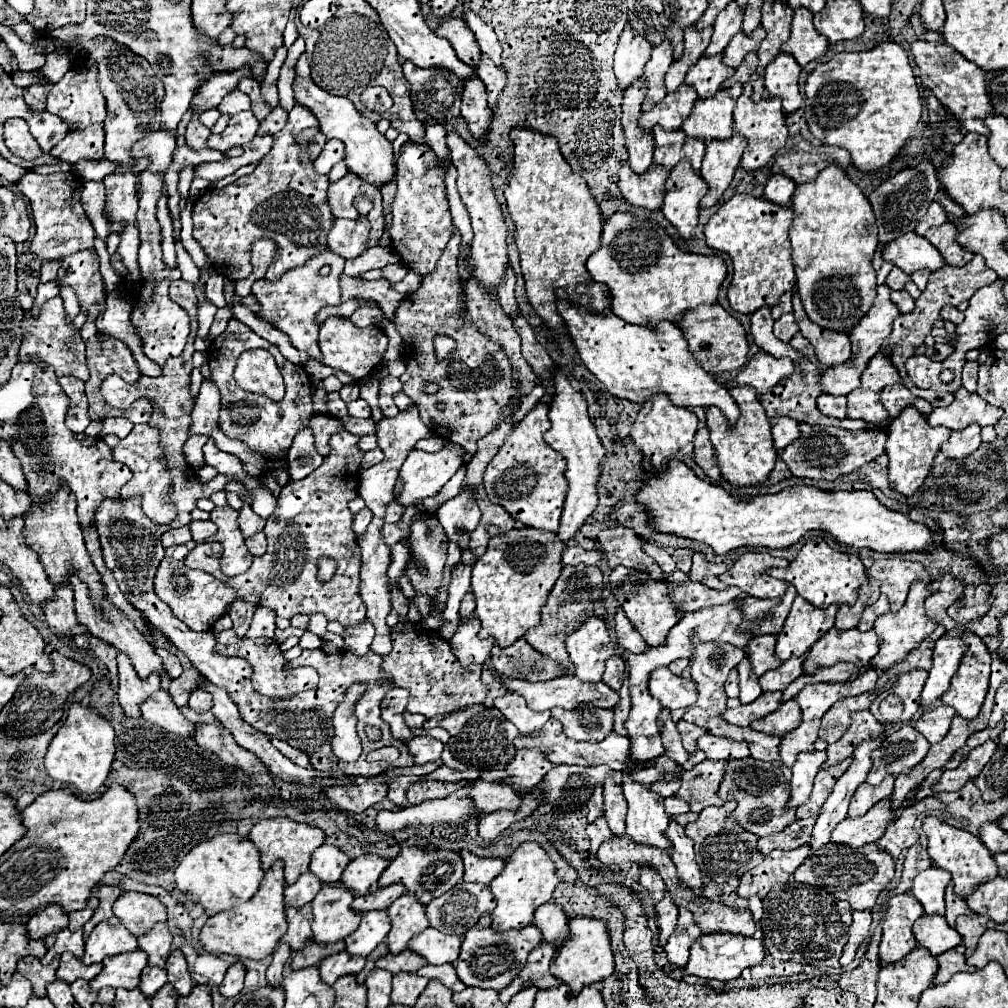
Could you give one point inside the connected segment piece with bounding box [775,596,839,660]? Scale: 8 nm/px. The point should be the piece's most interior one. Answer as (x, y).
(806, 623)

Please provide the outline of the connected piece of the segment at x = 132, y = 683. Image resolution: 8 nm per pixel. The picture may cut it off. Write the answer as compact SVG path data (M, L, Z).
M119 654L119 674L117 674L117 678L119 678L119 688L117 688L119 704L123 706L123 710L129 718L139 718L141 716L139 704L149 694L159 690L159 674L151 674L149 678L141 678L133 670L133 664L129 662L127 654Z

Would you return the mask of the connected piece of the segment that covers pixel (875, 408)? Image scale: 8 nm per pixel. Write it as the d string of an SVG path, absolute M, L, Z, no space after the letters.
M877 354L875 358L871 358L869 366L861 374L861 386L847 396L847 418L865 420L873 426L883 426L889 420L889 414L881 404L881 390L883 386L897 380L901 380L899 372L885 354Z

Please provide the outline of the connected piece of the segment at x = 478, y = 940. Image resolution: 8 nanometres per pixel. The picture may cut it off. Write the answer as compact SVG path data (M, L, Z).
M489 914L481 916L477 926L469 928L469 932L463 938L461 954L455 962L455 970L459 980L465 986L477 986L477 988L493 988L493 990L503 990L505 986L511 984L511 980L519 974L523 968L529 952L537 948L543 942L541 930L537 926L529 924L521 930L507 930L507 932L497 932L491 928Z

